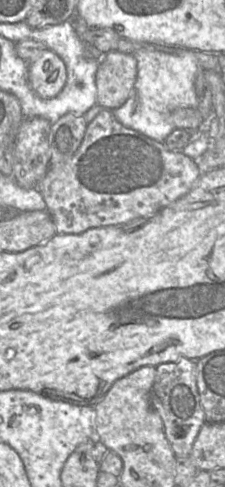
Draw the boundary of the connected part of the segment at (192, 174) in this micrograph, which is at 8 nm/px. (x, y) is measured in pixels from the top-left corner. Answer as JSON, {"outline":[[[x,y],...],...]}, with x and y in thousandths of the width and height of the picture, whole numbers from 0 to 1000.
{"outline":[[[458,222],[387,257],[364,294],[329,318],[289,333],[218,341],[164,386],[191,400],[209,421],[209,433],[244,460],[249,476],[258,480],[360,480],[409,468],[551,460],[609,448],[680,444],[716,429],[760,421],[827,400],[871,378],[898,355],[902,343],[889,339],[884,329],[862,329],[804,310],[751,308],[738,302],[733,292],[702,292],[587,263],[551,259],[511,242],[489,224]]]}

